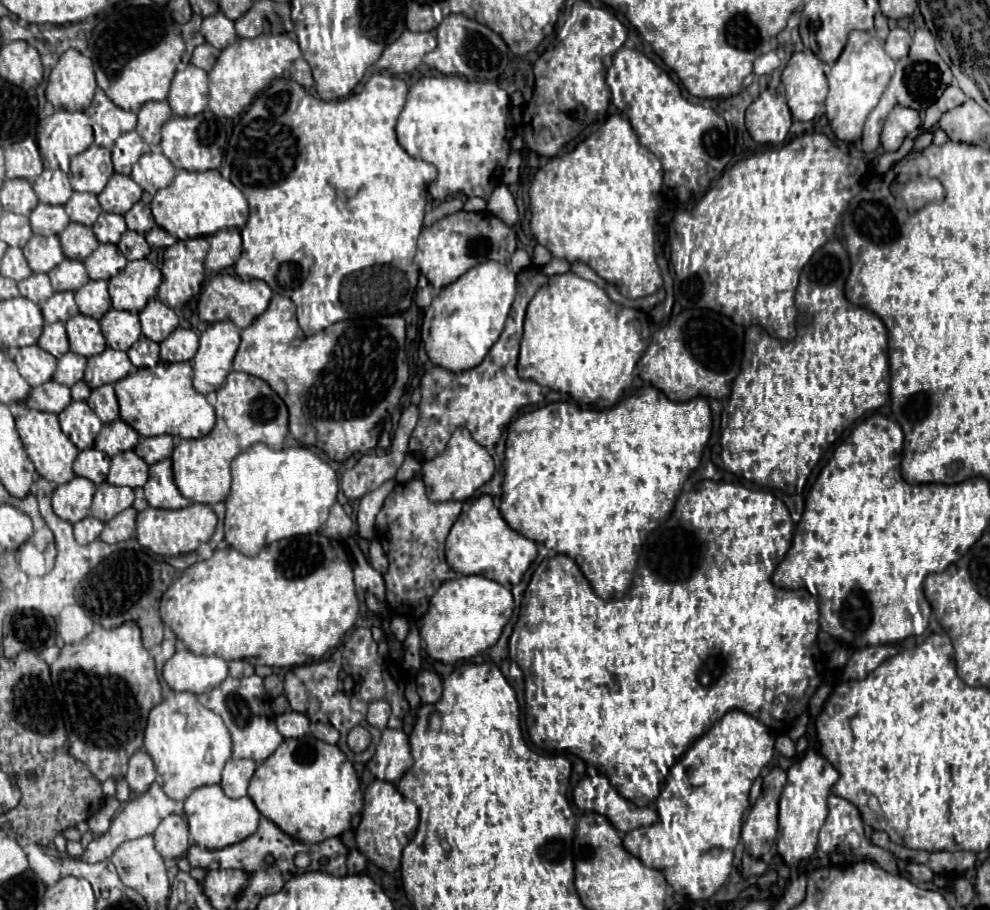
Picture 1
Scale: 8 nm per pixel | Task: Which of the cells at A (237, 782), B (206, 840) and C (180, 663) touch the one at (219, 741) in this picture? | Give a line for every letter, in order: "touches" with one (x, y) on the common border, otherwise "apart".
A: touches (222, 770)
B: touches (201, 786)
C: touches (183, 691)

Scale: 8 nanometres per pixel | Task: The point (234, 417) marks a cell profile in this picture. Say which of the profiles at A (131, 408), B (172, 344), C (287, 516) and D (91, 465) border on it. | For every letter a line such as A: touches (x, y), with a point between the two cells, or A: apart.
A: touches (197, 437)
B: apart
C: touches (241, 452)
D: apart

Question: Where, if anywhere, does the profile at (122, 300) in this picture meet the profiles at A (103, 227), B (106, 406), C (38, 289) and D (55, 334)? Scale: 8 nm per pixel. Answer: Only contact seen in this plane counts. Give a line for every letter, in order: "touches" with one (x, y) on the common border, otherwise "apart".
A: apart
B: apart
C: apart
D: apart

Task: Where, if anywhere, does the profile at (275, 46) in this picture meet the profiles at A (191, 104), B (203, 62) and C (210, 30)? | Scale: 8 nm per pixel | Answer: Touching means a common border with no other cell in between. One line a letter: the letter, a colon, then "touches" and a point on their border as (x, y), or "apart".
A: touches (208, 90)
B: touches (215, 61)
C: touches (230, 44)

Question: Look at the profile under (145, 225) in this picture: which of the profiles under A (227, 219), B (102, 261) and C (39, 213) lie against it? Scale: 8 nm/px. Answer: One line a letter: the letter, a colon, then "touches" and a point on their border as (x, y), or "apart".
A: touches (152, 214)
B: apart
C: apart

